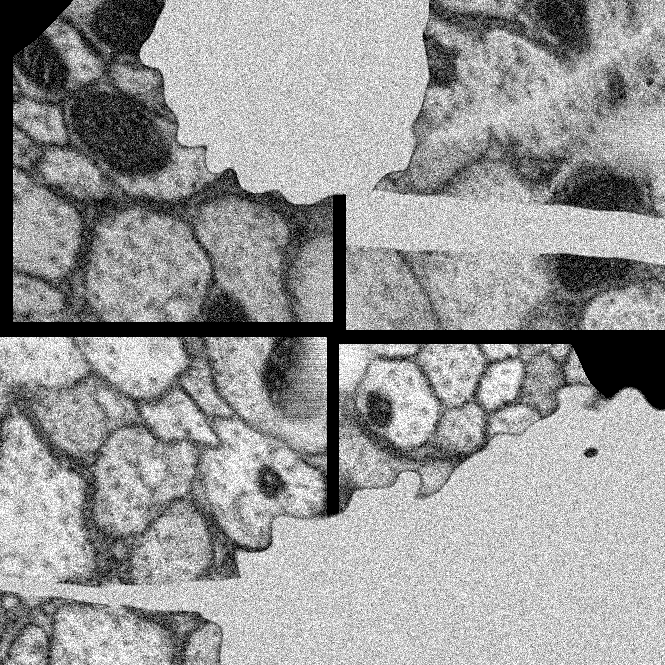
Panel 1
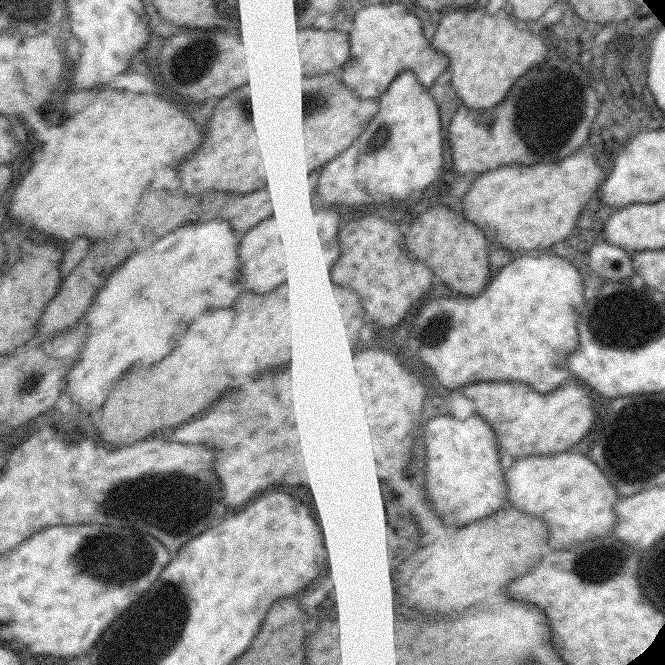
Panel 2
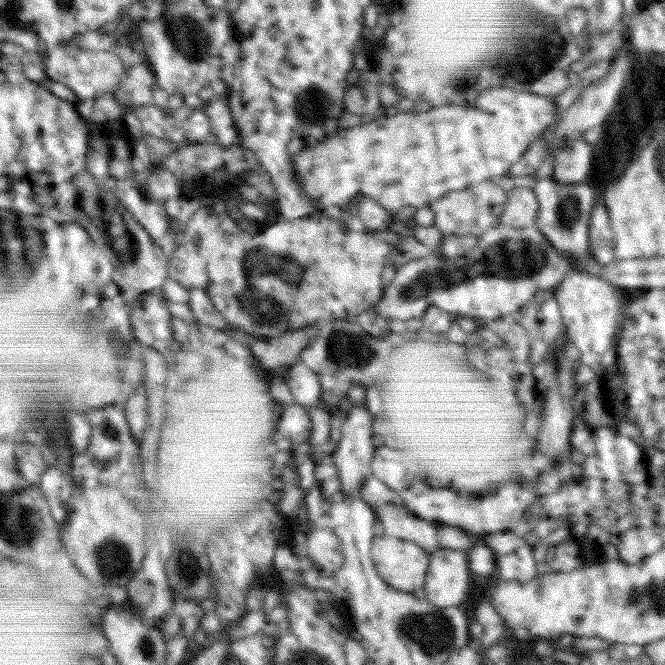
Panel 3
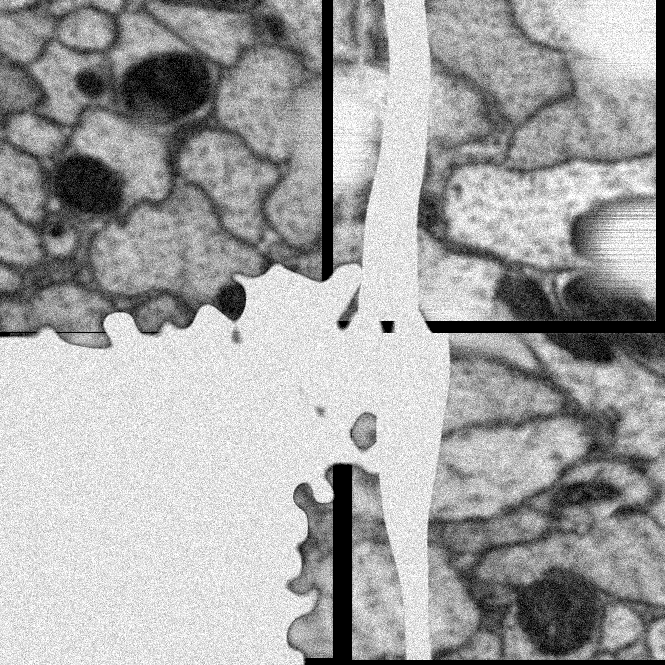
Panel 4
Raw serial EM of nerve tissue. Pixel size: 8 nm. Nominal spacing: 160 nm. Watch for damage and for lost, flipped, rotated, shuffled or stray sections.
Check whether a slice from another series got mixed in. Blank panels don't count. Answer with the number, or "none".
3

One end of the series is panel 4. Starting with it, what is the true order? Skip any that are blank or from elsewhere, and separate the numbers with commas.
4, 2, 1

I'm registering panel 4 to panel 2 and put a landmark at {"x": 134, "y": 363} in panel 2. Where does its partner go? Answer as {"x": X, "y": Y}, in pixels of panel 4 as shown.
{"x": 491, "y": 440}

